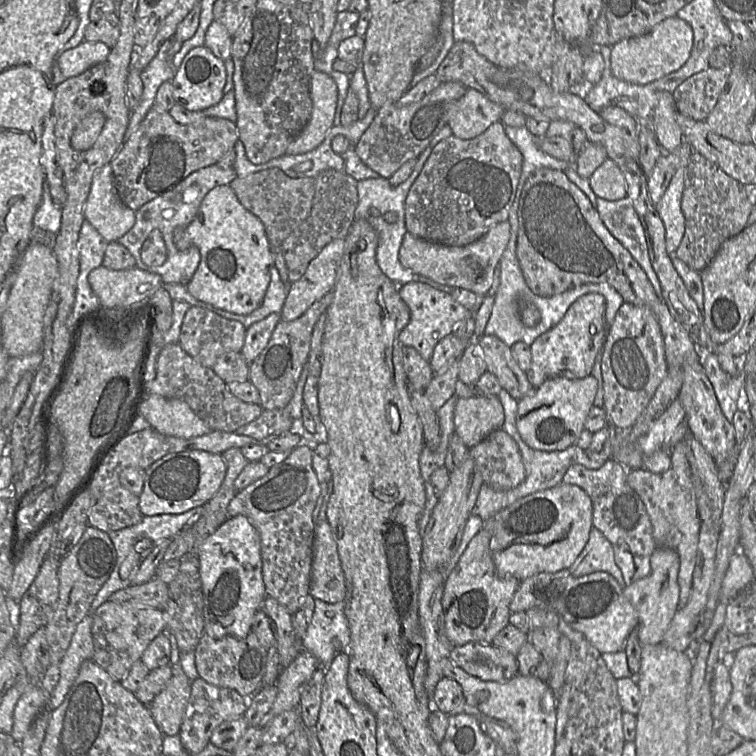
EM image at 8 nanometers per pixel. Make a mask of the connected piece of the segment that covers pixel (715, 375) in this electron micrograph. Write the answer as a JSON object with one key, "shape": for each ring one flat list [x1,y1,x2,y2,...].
{"shape":[[714,351,703,352,702,365,705,373,713,385,719,406,724,416,732,421,734,414,739,411,748,411,748,399,744,392,744,378,742,374,731,376,726,373,719,362,718,356]]}

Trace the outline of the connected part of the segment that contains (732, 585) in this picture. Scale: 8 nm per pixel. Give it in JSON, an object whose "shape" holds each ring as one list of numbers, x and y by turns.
{"shape":[[736,552,730,558,729,567,722,581,719,601,729,601,751,581,753,570,748,559,740,552]]}

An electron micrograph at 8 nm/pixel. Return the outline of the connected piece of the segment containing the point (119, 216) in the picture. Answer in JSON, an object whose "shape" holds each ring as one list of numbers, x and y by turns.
{"shape":[[110,162,100,168,92,179,84,206,84,218,99,232,107,243,117,241,135,224,135,211,127,207,118,196]]}

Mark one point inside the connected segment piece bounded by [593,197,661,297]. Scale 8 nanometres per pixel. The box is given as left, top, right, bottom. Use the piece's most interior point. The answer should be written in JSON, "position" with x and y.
{"position":[620,218]}

